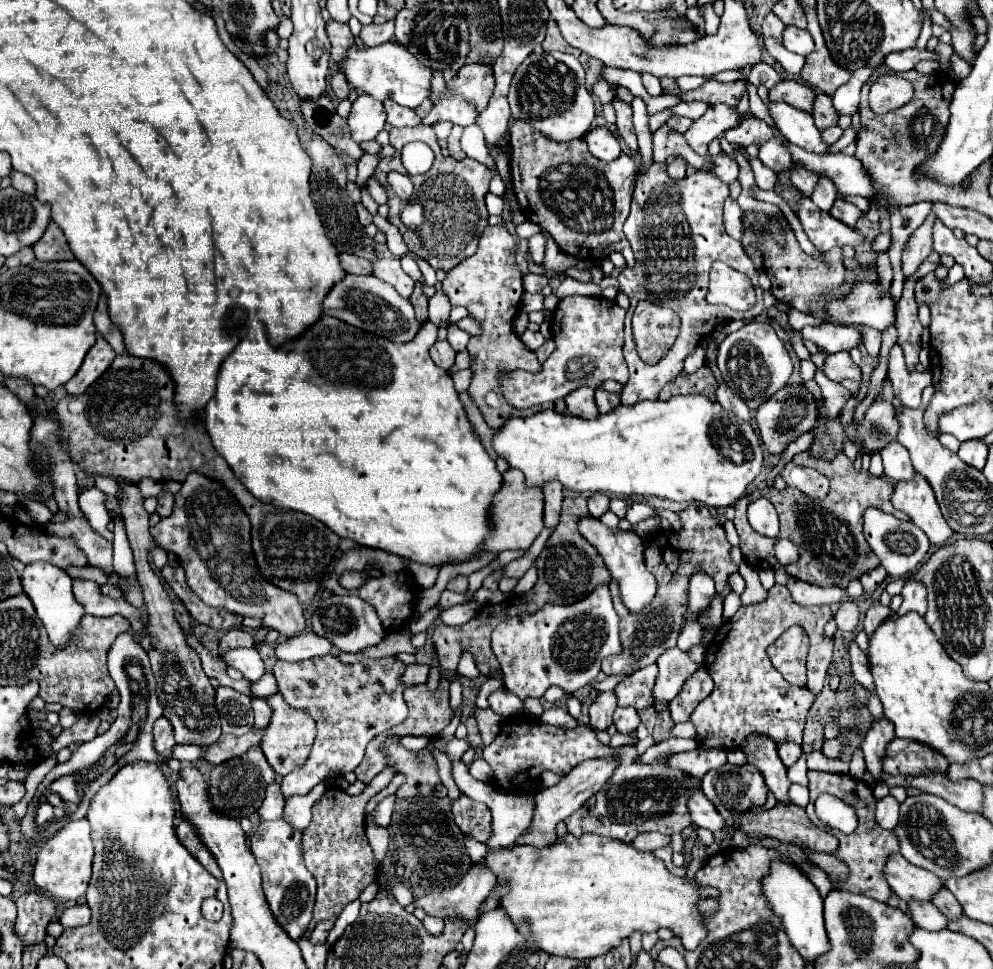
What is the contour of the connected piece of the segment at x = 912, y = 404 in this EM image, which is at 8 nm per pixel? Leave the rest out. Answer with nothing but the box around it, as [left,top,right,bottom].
[887,344,931,408]

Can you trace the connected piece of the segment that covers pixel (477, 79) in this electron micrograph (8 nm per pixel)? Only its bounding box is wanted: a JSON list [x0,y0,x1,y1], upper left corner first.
[447,64,495,112]

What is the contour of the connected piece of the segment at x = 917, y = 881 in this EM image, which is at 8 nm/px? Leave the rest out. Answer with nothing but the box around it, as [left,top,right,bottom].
[883,854,943,900]

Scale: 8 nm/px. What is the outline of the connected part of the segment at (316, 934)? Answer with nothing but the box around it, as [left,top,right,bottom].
[309,920,335,944]

